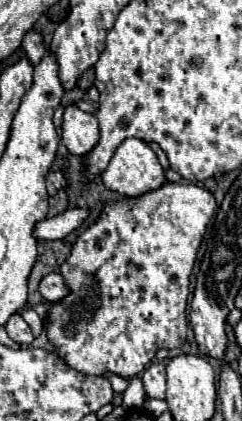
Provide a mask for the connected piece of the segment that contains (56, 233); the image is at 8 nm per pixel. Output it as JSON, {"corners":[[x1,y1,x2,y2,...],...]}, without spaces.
{"corners":[[88,209,62,211,56,217,44,219,42,223,38,223,38,227,34,229,34,237,36,239,46,239,46,241,64,239,68,233,78,229,86,217,88,217]]}

